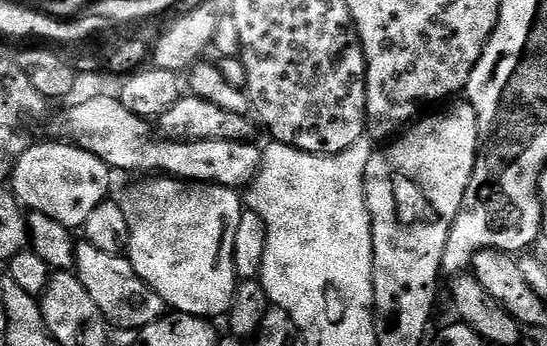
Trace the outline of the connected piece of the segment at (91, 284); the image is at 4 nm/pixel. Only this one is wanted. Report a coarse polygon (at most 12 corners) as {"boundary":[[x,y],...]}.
{"boundary":[[78,242],[75,274],[106,319],[140,329],[167,304],[124,254]]}

